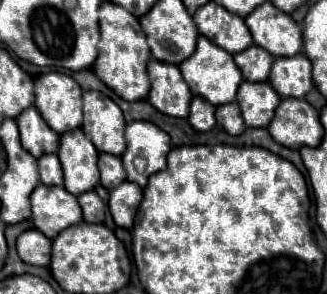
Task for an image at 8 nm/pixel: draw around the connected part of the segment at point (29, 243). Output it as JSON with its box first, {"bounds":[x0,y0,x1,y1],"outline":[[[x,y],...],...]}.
{"bounds":[17,229,51,267],"outline":[[[27,229],[17,237],[17,251],[25,263],[47,267],[51,261],[51,239],[39,229]]]}

